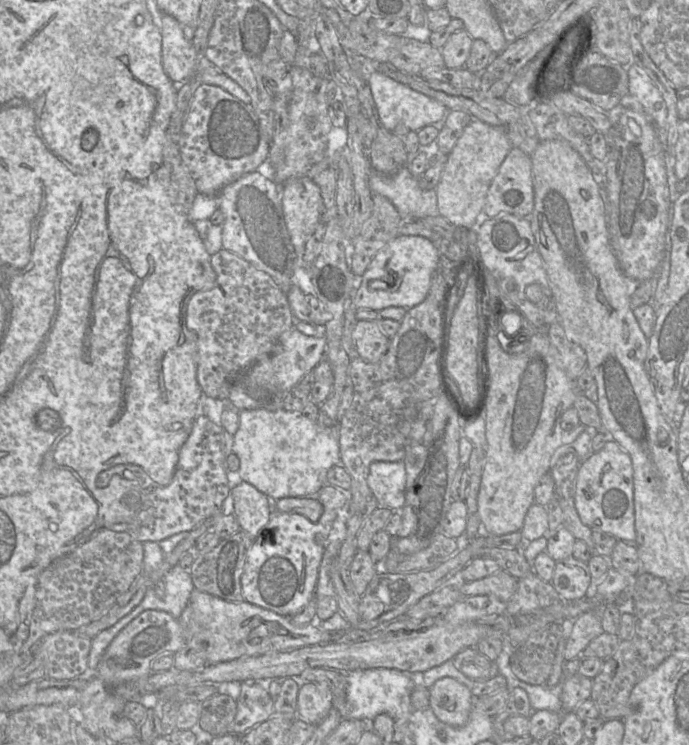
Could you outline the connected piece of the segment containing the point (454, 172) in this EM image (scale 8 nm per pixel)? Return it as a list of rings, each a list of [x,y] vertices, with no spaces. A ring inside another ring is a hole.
[[[472,119],[448,154],[440,181],[435,187],[439,215],[459,228],[475,228],[482,219],[489,186],[511,148],[503,127]]]

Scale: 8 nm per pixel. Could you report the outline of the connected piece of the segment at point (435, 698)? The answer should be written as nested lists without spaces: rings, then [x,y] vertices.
[[[444,677],[429,688],[429,693],[431,709],[444,724],[462,727],[467,723],[475,698],[467,686]]]

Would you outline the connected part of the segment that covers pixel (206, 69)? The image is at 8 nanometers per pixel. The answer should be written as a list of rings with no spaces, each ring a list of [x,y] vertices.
[[[161,11],[160,33],[162,35],[162,65],[166,75],[172,82],[188,82],[197,79],[201,84],[221,87],[231,95],[237,97],[246,104],[251,104],[251,98],[247,92],[234,80],[217,70],[204,56],[199,55],[191,42],[191,34],[180,25],[173,17]]]

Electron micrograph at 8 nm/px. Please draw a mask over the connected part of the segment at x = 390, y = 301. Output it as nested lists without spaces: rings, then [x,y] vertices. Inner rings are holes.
[[[398,235],[372,259],[362,277],[358,277],[353,304],[356,309],[380,310],[397,306],[411,309],[427,297],[439,261],[439,250],[422,236]]]

